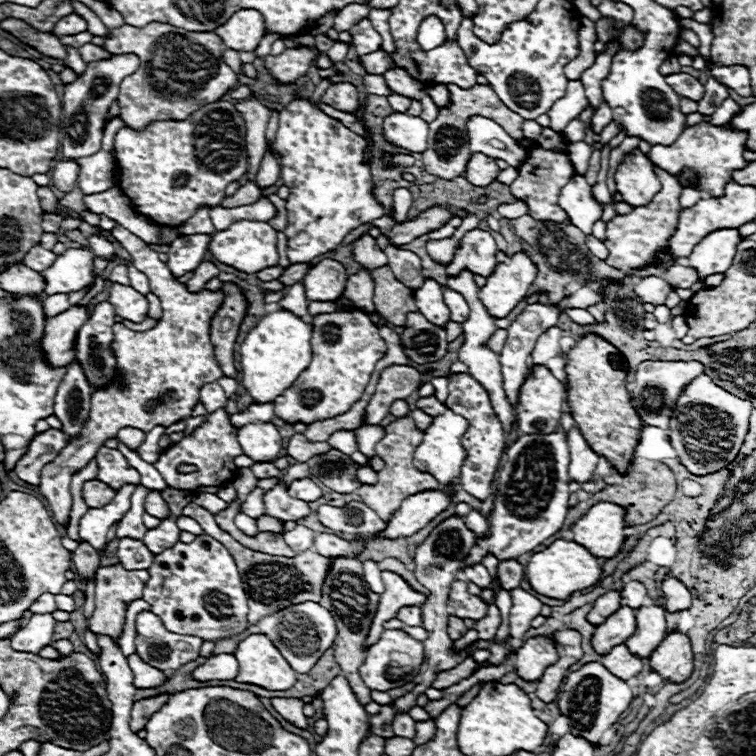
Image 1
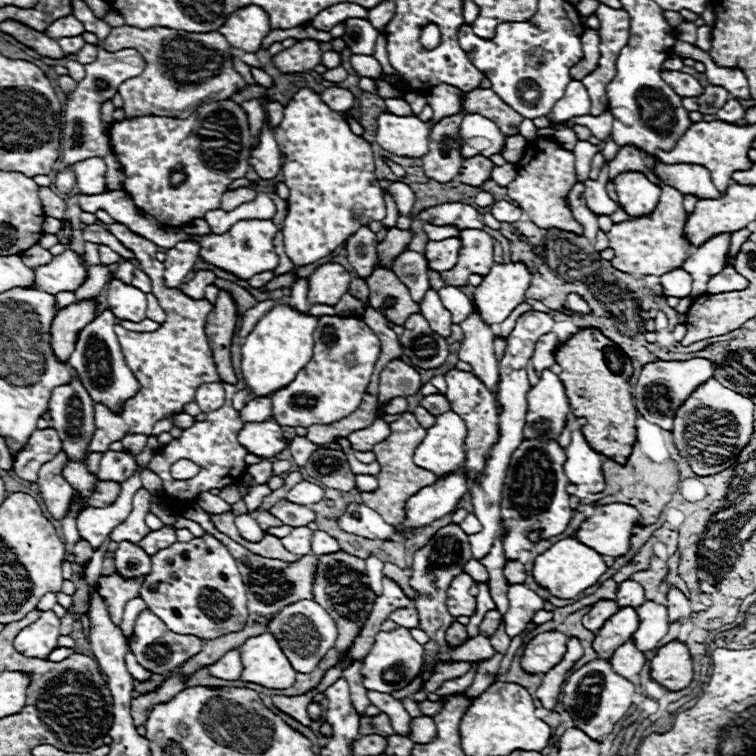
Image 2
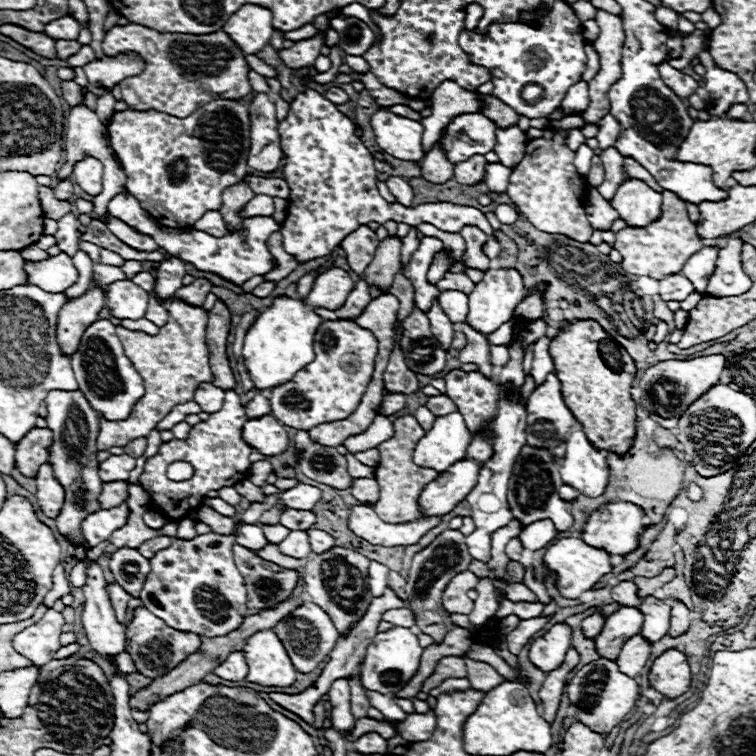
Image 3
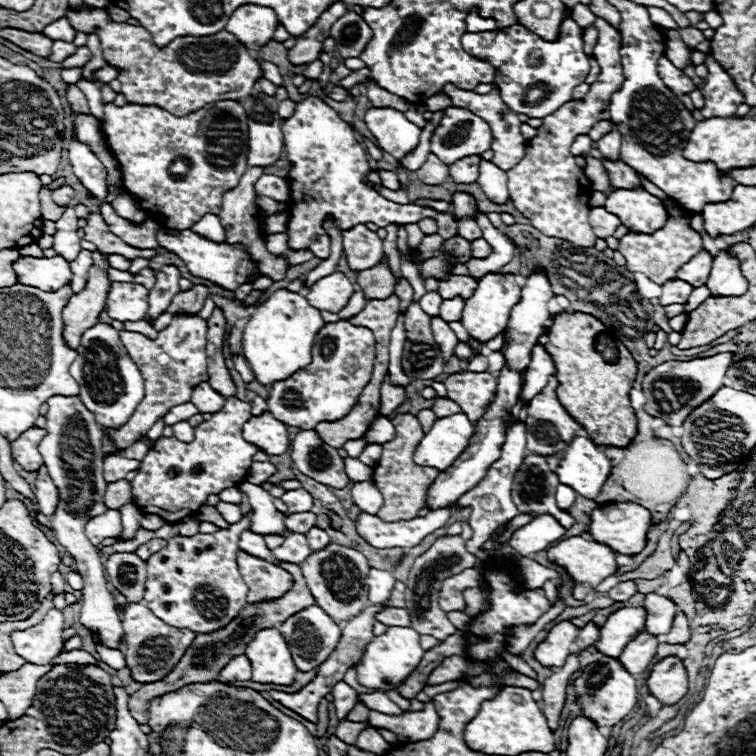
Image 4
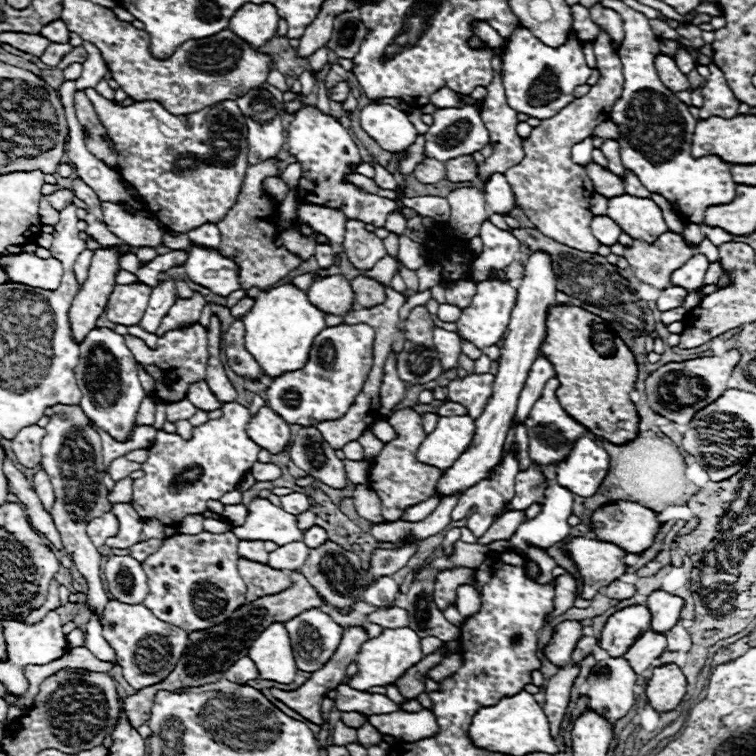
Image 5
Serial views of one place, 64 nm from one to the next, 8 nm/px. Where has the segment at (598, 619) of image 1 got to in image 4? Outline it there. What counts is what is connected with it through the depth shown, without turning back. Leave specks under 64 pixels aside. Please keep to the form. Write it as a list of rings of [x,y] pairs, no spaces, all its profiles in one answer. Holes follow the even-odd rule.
[[[586,624],[586,626],[582,628],[582,632],[578,634],[578,640],[576,640],[578,650],[576,650],[574,654],[578,654],[580,650],[586,650],[588,646],[594,646],[594,644],[596,644],[596,640],[598,640],[598,636],[600,636],[598,628],[596,628],[594,624]]]

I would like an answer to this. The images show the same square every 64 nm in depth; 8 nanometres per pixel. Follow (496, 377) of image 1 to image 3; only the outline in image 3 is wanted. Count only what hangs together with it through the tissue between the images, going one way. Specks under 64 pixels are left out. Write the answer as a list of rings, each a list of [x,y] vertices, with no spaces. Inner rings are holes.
[[[466,322],[460,324],[460,330],[464,332],[464,336],[468,338],[468,346],[466,350],[460,352],[460,362],[478,364],[480,372],[486,372],[490,376],[492,372],[492,364],[490,364],[490,346],[486,336],[474,332]]]

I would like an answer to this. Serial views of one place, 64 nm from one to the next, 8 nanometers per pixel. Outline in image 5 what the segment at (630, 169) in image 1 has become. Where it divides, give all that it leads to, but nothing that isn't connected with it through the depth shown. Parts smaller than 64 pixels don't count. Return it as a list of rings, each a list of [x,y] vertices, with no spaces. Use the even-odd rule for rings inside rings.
[[[630,194],[608,200],[608,216],[634,240],[654,244],[664,234],[666,222],[662,210],[646,198],[634,198]]]

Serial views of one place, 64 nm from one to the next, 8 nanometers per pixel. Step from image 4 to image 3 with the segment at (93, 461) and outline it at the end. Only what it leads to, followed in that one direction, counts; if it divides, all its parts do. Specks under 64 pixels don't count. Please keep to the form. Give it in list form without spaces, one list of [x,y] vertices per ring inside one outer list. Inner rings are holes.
[[[54,390],[48,394],[46,398],[46,406],[48,406],[48,428],[52,430],[52,446],[48,448],[50,456],[48,462],[52,464],[54,470],[54,478],[62,484],[66,496],[64,496],[64,504],[60,514],[54,518],[56,520],[56,528],[58,532],[72,542],[74,546],[82,544],[84,550],[88,552],[92,546],[86,542],[86,538],[80,532],[80,522],[92,514],[100,510],[100,502],[98,496],[102,492],[102,478],[100,478],[100,462],[96,460],[96,454],[100,452],[96,448],[96,438],[100,434],[100,422],[98,422],[98,414],[90,408],[88,400],[82,396],[82,392],[62,392],[62,390]],[[88,560],[86,564],[86,584],[84,584],[84,606],[82,606],[82,626],[90,640],[90,646],[102,656],[114,656],[126,650],[126,628],[116,620],[110,596],[106,592],[106,580],[102,574],[102,566],[96,560]]]

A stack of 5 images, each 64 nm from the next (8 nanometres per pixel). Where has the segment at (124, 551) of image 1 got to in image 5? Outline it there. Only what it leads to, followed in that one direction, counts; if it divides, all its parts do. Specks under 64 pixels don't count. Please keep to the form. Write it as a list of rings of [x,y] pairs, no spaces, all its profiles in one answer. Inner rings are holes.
[[[110,556],[104,564],[104,582],[108,584],[110,596],[122,604],[140,604],[148,592],[146,574],[142,572],[142,564],[132,560],[130,556]]]

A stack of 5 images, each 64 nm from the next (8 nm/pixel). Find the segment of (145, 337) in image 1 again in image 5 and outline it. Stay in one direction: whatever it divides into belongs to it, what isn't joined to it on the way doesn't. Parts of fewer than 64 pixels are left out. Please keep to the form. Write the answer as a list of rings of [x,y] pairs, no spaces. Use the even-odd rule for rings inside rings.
[[[102,204],[104,222],[108,230],[124,240],[130,246],[152,246],[158,248],[162,244],[162,236],[166,232],[166,226],[162,226],[160,220],[154,220],[150,214],[128,214],[118,204]],[[194,324],[184,330],[166,332],[162,338],[158,338],[156,350],[150,350],[142,340],[134,336],[124,336],[130,352],[134,352],[134,358],[144,366],[150,376],[156,380],[156,396],[164,402],[176,402],[186,396],[186,388],[194,380],[204,380],[206,374],[206,362],[208,362],[208,338],[206,330],[200,324]],[[146,398],[142,402],[142,408],[138,410],[136,424],[138,426],[144,426],[144,424],[152,424],[152,422],[154,422],[154,400],[152,398]],[[40,470],[40,472],[36,472],[32,476],[32,488],[40,496],[44,508],[50,512],[52,504],[54,504],[54,492],[52,492],[52,484],[50,484],[50,480],[48,480],[48,476],[46,476],[44,470]]]

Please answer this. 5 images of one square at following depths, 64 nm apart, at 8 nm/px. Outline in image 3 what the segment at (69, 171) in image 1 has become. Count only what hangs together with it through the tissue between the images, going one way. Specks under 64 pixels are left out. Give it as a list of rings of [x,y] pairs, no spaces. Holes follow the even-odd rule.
[[[62,180],[62,182],[58,182],[56,188],[54,188],[54,196],[56,196],[58,200],[70,200],[72,194],[74,194],[74,188],[72,188],[72,182],[70,182],[70,180]]]

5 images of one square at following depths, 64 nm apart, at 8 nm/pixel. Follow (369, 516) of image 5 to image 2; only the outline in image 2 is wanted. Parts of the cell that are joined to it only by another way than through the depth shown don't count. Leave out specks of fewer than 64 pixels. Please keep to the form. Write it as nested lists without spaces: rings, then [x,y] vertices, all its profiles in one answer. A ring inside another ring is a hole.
[[[366,474],[356,476],[356,490],[358,492],[374,492],[376,488],[378,488],[376,476],[366,476]]]

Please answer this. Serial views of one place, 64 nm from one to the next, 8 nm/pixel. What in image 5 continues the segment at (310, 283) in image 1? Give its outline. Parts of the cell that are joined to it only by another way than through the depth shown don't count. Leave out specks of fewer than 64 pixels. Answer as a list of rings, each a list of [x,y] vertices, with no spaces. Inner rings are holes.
[[[336,274],[336,276],[326,276],[318,282],[314,282],[308,290],[308,300],[312,304],[318,304],[318,308],[322,308],[322,312],[326,314],[336,314],[342,316],[346,312],[352,310],[354,304],[354,290],[350,286],[350,282]]]

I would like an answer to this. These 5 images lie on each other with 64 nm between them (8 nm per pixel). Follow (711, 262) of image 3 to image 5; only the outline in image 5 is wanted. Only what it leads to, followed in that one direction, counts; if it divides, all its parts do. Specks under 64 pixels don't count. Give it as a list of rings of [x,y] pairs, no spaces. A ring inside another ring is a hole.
[[[696,254],[690,260],[686,260],[686,264],[682,264],[678,270],[672,272],[670,284],[672,286],[682,286],[686,290],[698,288],[704,280],[704,274],[706,274],[708,266],[710,266],[708,258],[704,254]]]

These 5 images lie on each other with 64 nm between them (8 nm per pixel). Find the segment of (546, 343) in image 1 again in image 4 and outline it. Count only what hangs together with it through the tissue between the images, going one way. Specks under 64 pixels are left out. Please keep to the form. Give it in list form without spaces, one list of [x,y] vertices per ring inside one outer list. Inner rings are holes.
[[[538,344],[538,348],[534,348],[532,352],[532,362],[530,362],[530,368],[526,370],[526,380],[524,380],[524,386],[522,386],[522,402],[528,404],[538,392],[542,392],[542,388],[546,386],[548,382],[548,376],[552,376],[556,370],[554,370],[554,362],[550,358],[550,354],[544,350],[542,344]]]

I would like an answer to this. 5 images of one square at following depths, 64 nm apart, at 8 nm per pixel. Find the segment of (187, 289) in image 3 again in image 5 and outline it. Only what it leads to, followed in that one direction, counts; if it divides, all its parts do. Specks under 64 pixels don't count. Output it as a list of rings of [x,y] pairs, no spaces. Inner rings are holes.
[[[194,292],[194,296],[190,300],[182,300],[182,298],[176,300],[176,304],[170,308],[166,318],[162,320],[156,336],[166,334],[168,330],[184,328],[188,324],[196,324],[200,320],[200,312],[204,306],[206,306],[206,300],[198,292]]]

